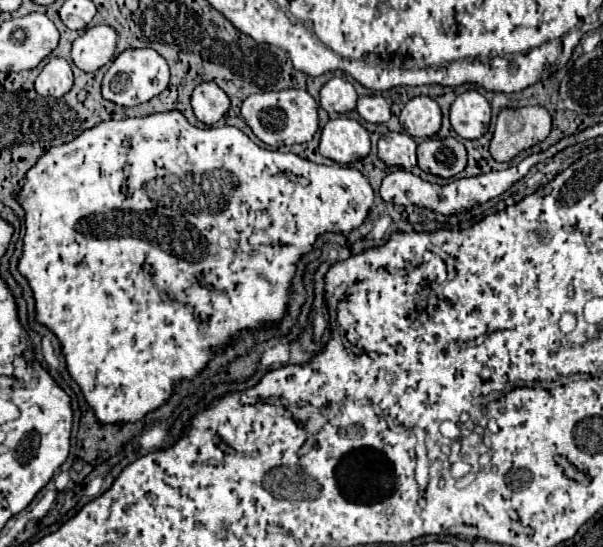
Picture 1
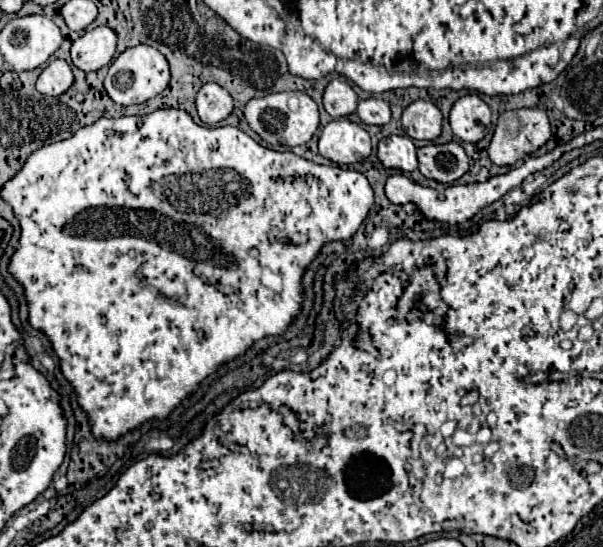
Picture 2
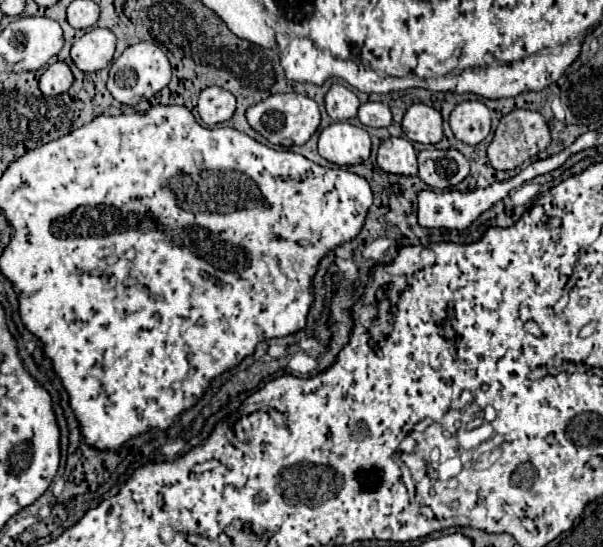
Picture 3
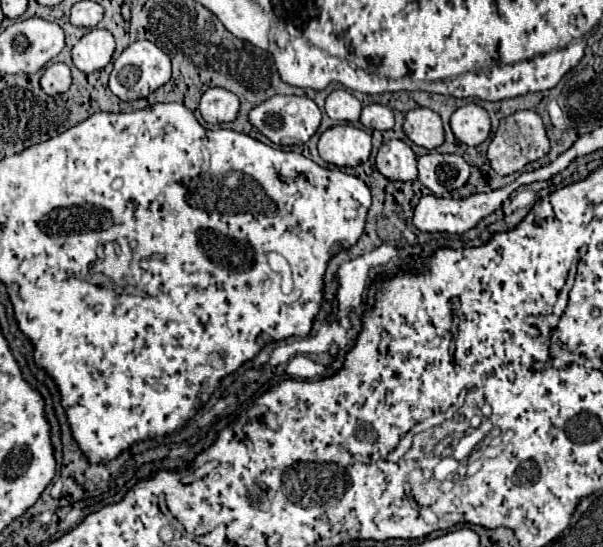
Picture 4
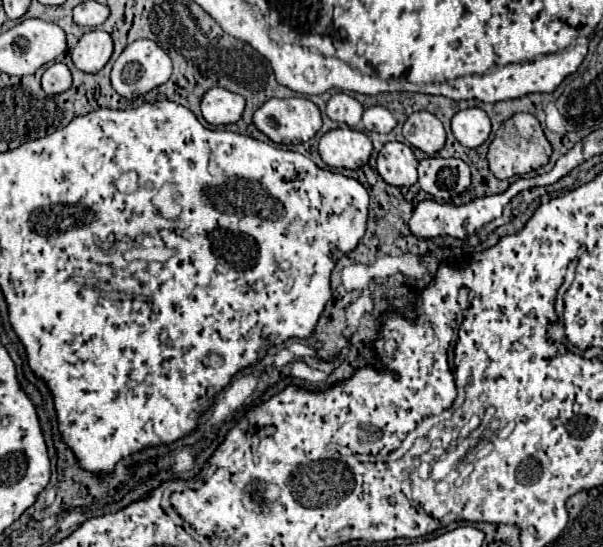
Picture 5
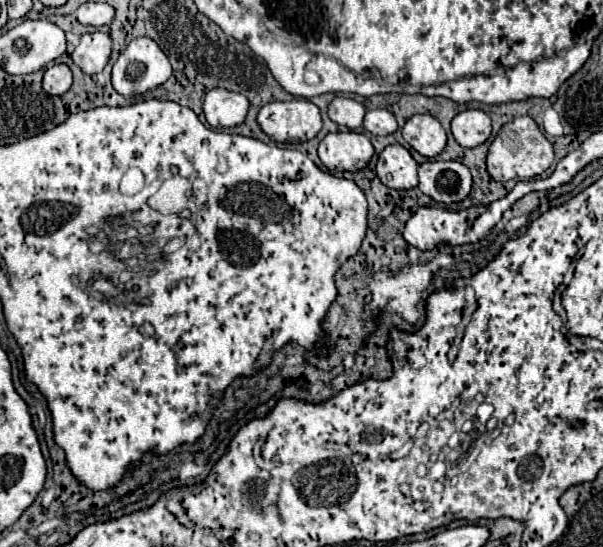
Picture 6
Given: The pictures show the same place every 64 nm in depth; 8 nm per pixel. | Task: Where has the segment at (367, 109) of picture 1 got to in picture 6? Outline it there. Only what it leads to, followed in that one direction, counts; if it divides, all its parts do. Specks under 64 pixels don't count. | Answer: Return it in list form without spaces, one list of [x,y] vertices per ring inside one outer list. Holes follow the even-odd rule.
[[[370,110],[364,116],[364,128],[374,136],[386,136],[396,132],[396,118],[388,110]]]

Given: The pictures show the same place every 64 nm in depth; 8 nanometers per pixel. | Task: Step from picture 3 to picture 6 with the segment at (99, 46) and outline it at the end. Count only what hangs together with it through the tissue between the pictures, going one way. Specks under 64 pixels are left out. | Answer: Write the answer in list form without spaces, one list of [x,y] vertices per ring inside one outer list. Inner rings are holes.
[[[92,32],[80,38],[80,44],[74,48],[70,56],[82,72],[92,76],[104,70],[104,66],[108,64],[110,52],[112,52],[110,36],[104,32]]]

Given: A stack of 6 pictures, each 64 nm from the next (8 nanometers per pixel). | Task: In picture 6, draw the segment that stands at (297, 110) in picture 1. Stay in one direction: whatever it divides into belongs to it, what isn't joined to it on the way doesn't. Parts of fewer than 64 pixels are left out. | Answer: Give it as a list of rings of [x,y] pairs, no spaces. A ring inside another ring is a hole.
[[[296,98],[296,100],[290,100],[290,102],[270,102],[270,104],[266,104],[258,114],[258,124],[274,142],[296,144],[296,142],[312,140],[322,130],[322,116],[320,116],[320,110],[318,110],[316,104],[312,104],[304,98]]]

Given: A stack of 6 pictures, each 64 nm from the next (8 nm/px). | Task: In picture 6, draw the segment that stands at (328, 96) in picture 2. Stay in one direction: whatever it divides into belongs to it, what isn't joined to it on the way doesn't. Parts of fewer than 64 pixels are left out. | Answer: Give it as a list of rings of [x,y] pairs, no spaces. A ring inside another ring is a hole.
[[[336,96],[328,106],[328,118],[332,122],[336,122],[340,126],[346,126],[346,128],[352,128],[352,130],[362,126],[364,114],[366,114],[366,108],[352,98]]]

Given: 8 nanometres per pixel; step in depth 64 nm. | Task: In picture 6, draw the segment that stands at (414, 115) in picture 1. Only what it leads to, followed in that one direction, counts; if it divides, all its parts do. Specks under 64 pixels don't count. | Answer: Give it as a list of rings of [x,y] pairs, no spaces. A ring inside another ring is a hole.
[[[416,114],[408,118],[402,136],[418,154],[426,158],[434,158],[446,148],[446,132],[442,124],[428,114]]]

